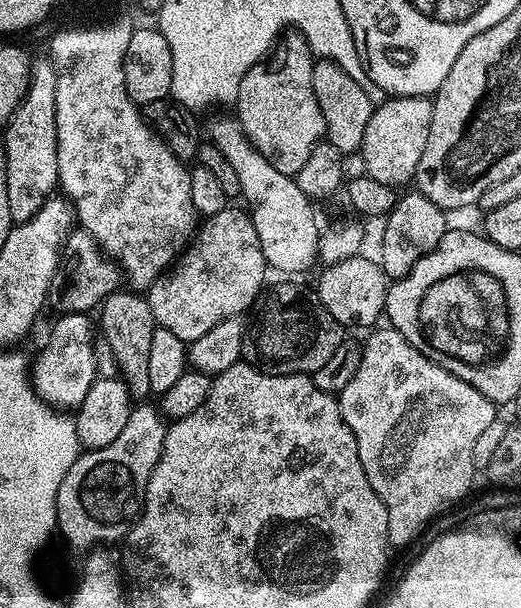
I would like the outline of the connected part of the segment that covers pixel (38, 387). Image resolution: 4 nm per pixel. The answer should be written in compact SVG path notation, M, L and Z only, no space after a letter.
M66 313L56 318L53 330L49 333L49 342L41 349L41 354L31 365L31 380L33 390L42 401L62 411L72 410L81 405L91 391L97 377L95 340L95 325L89 322L89 313Z

